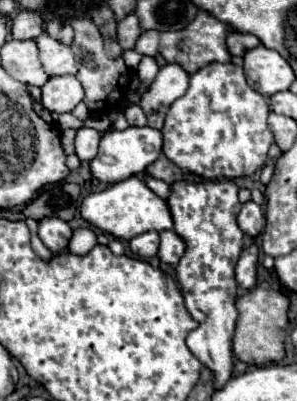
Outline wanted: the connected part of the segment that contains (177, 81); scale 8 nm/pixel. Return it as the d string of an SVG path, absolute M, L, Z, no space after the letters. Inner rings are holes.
M167 63L165 67L159 69L153 83L147 87L147 91L141 93L139 101L135 101L135 105L139 105L147 115L149 127L153 129L163 127L171 103L181 95L185 95L187 87L189 87L189 73L181 65Z

